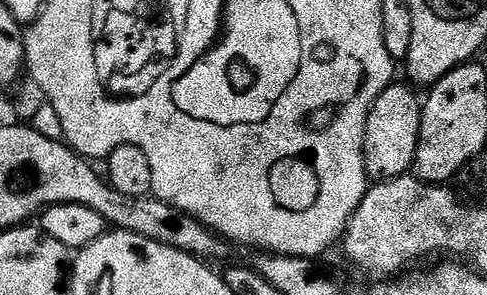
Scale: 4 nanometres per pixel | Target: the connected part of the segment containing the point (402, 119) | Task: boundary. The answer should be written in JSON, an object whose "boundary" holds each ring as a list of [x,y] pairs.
{"boundary":[[[409,83],[390,84],[372,106],[364,130],[364,166],[371,181],[395,180],[414,167],[416,146],[420,142],[423,101]]]}

